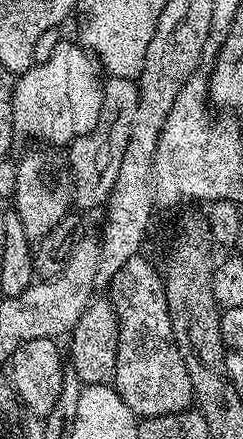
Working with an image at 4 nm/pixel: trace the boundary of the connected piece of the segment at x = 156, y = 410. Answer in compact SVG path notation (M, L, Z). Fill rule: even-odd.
M140 254L129 258L109 285L109 299L119 315L119 345L113 387L129 410L139 418L186 412L192 407L193 393L189 370L177 350L173 326L169 322L169 306L165 280Z

